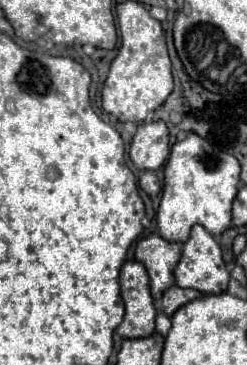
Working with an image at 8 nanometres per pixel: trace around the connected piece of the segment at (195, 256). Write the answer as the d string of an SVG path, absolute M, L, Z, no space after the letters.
M193 225L189 239L183 243L175 283L201 293L223 293L227 289L229 271L225 269L221 247L203 225Z

